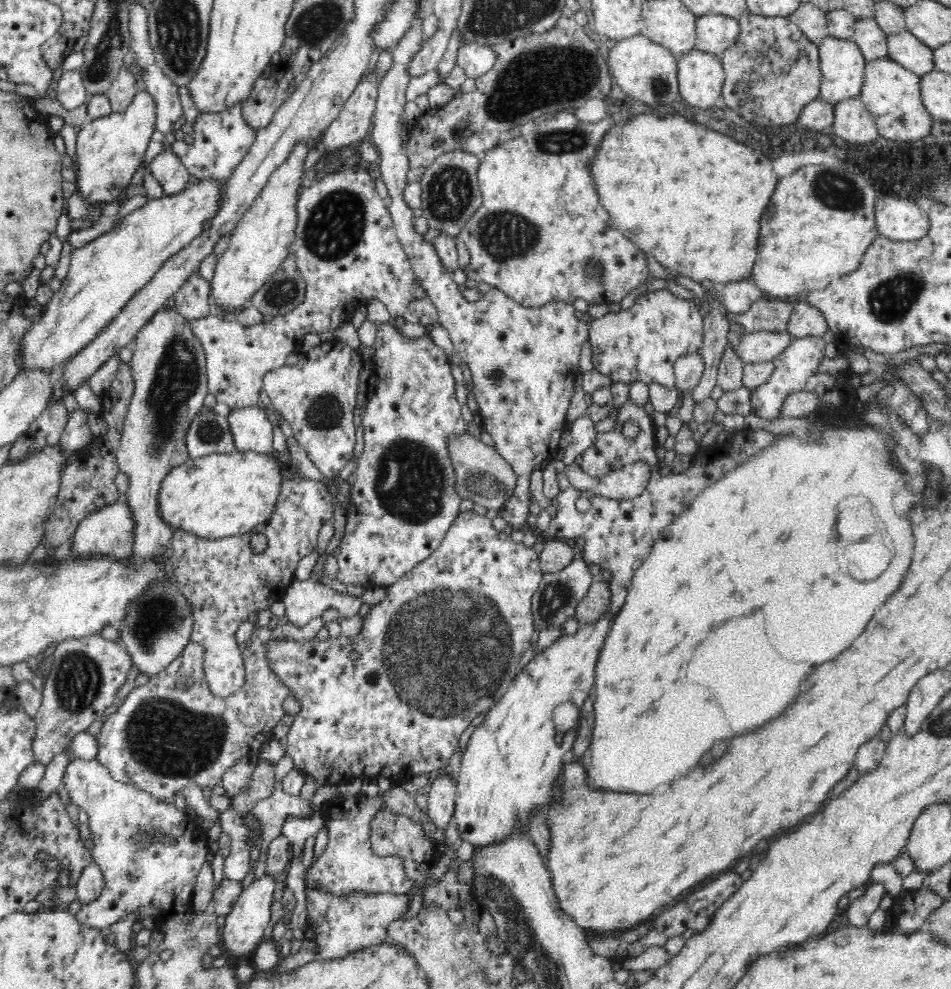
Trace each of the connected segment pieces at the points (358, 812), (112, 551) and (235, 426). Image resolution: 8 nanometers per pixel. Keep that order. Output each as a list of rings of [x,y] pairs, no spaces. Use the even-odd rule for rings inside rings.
[[[341,794],[328,796],[323,809],[324,819],[326,825],[328,825],[328,844],[324,847],[321,854],[314,858],[306,871],[303,872],[306,887],[341,895],[355,890],[403,895],[413,885],[412,880],[405,873],[404,864],[398,863],[392,858],[380,858],[372,852],[369,841],[369,824],[370,820],[382,808],[385,808],[385,806],[381,794],[374,797],[366,797],[359,794],[350,798],[345,798]]]
[[[125,499],[116,504],[104,506],[98,512],[88,515],[79,522],[72,535],[70,555],[74,561],[82,563],[90,563],[97,559],[110,559],[114,563],[126,563],[132,554],[132,529],[133,520]]]
[[[256,406],[244,407],[230,410],[226,417],[235,450],[273,453],[272,419],[268,419],[266,412]]]

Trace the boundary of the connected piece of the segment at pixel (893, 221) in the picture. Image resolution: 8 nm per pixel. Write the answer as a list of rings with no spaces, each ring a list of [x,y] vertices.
[[[891,196],[877,200],[874,220],[878,235],[890,241],[912,242],[922,238],[928,230],[926,206],[915,200]]]

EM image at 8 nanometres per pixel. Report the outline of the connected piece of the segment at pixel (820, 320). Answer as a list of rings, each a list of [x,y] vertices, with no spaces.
[[[803,302],[793,306],[786,330],[792,338],[822,337],[827,330],[826,319],[815,306]]]

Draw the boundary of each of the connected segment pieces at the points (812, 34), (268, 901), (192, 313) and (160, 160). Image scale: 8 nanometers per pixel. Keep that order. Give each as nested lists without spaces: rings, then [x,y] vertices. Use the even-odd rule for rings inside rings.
[[[801,1],[800,6],[787,18],[812,42],[818,43],[829,34],[827,12],[810,2]]]
[[[264,874],[243,889],[230,912],[225,914],[224,926],[219,929],[220,945],[233,962],[238,958],[250,955],[250,952],[254,952],[254,948],[262,942],[263,932],[270,922],[275,887],[275,882]]]
[[[197,272],[175,292],[174,302],[176,311],[190,320],[206,318],[213,313],[212,287]]]
[[[171,150],[158,152],[148,170],[162,186],[163,196],[175,197],[176,194],[183,193],[190,184],[191,174]]]

